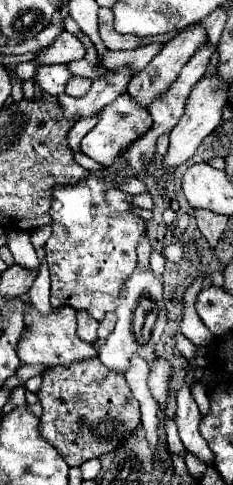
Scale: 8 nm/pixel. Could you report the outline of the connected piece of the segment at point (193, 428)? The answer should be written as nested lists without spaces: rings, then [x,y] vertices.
[[[187,375],[185,385],[177,393],[175,423],[177,423],[179,439],[185,445],[187,453],[195,455],[199,461],[203,461],[207,467],[211,467],[211,463],[213,463],[213,451],[209,449],[209,445],[205,443],[205,439],[199,433],[201,413],[197,409],[197,403],[195,403],[191,391],[189,391],[189,383],[191,383],[191,375]]]

